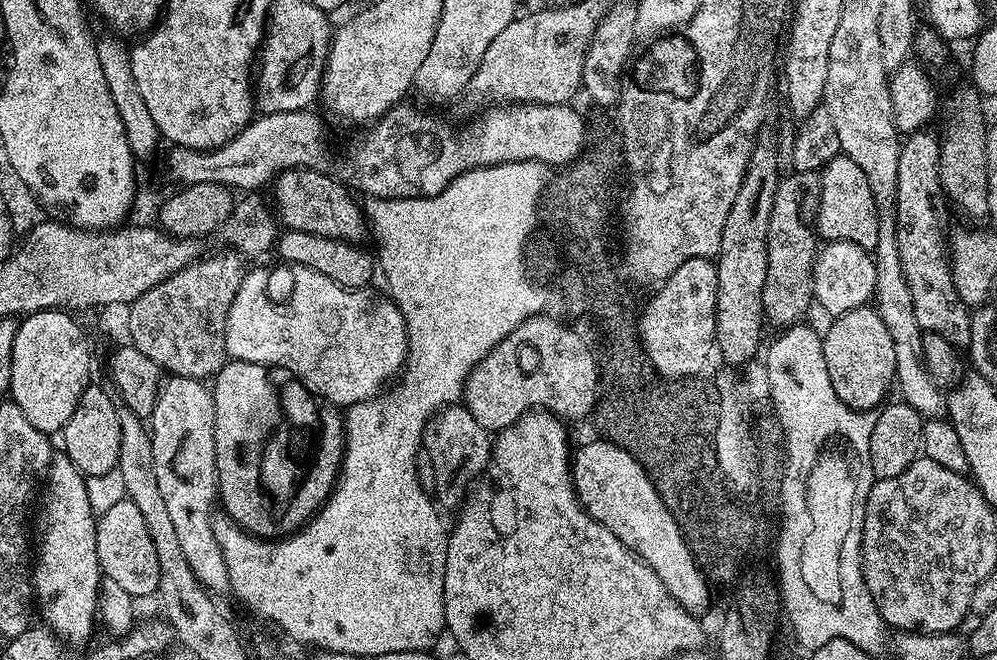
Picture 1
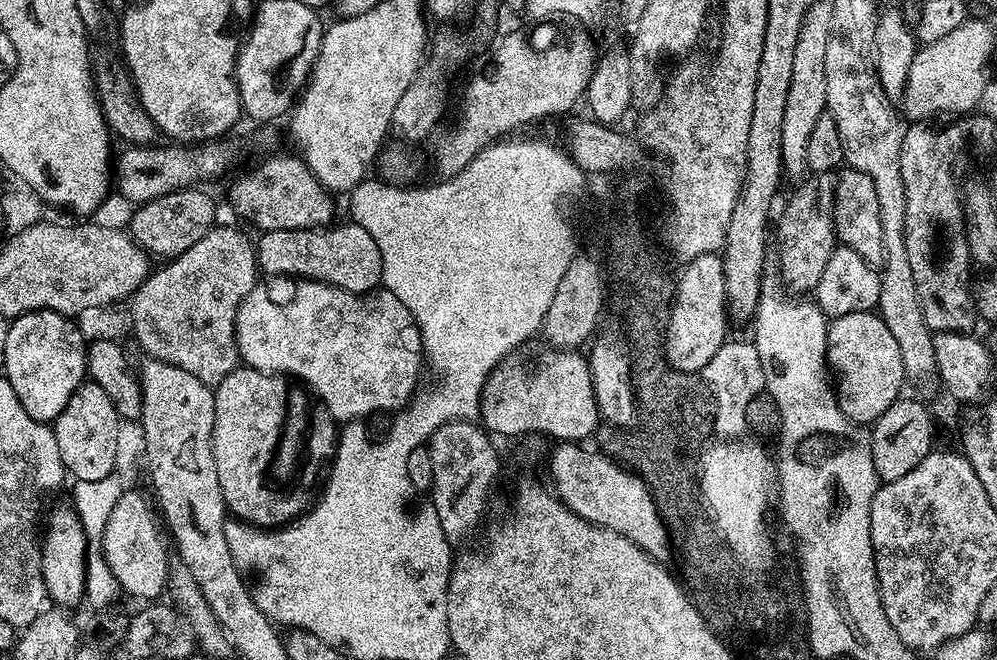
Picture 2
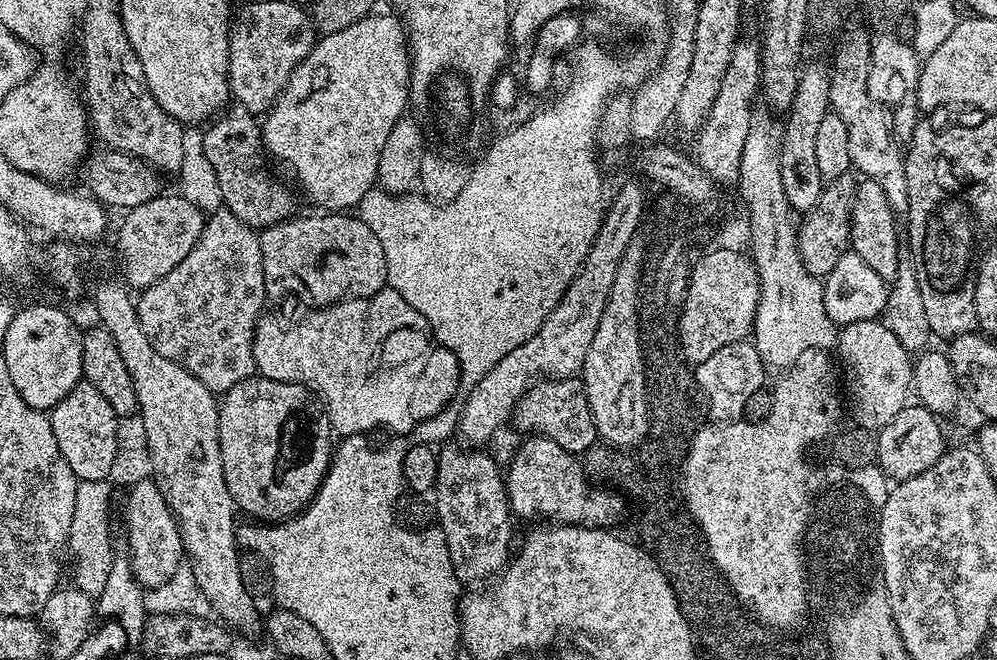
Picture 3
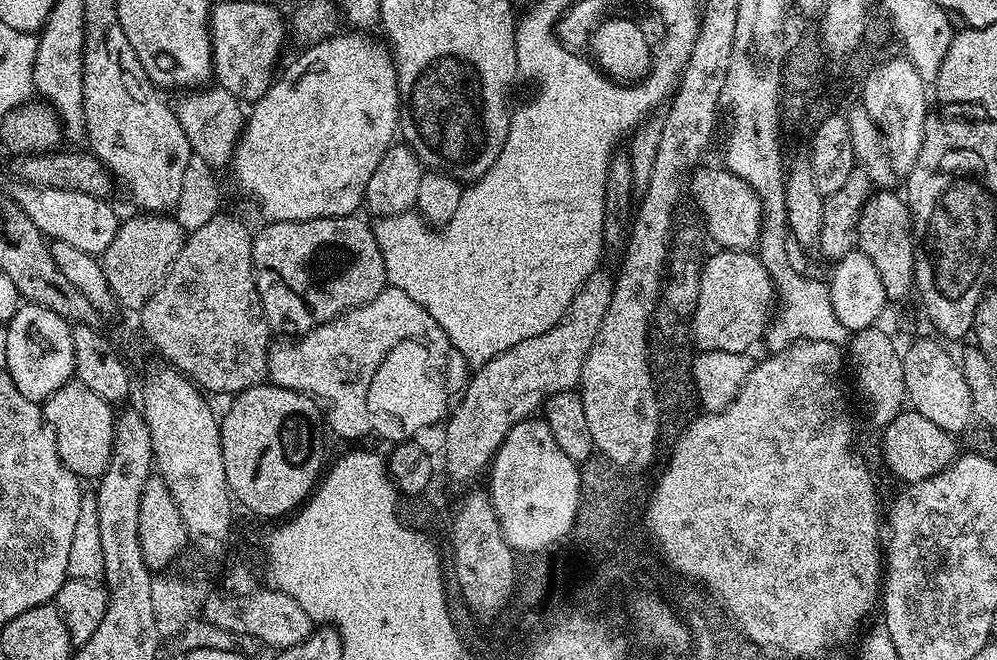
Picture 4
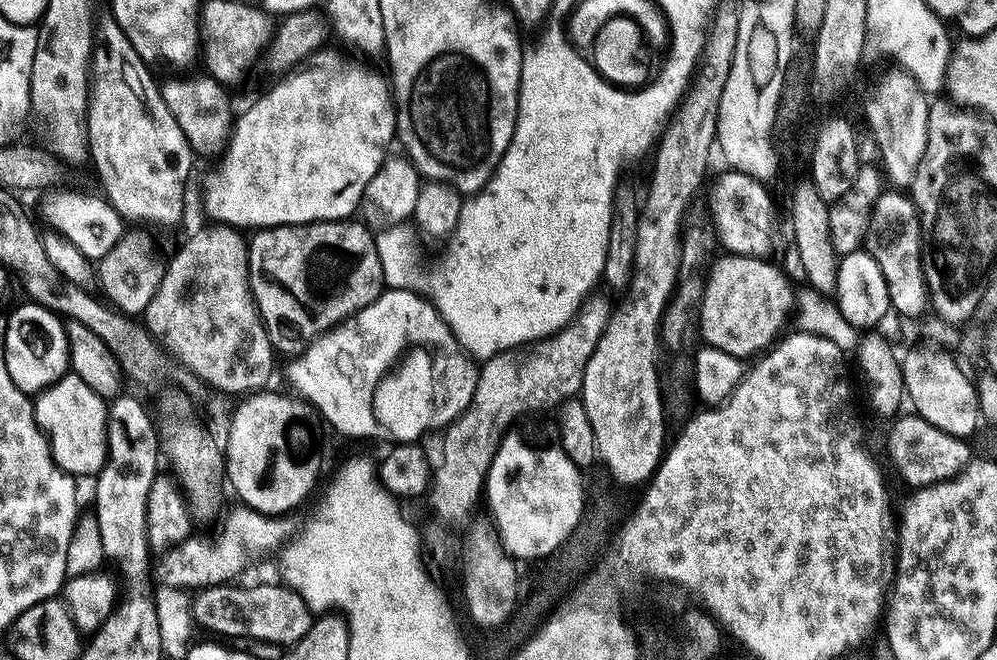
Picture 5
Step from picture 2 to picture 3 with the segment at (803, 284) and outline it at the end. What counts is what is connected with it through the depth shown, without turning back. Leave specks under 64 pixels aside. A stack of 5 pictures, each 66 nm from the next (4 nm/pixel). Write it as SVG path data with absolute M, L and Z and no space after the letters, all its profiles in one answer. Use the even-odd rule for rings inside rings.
M851 171L831 181L822 190L815 208L799 221L796 241L800 258L807 265L808 272L821 278L838 266L838 258L850 251L850 226L852 225L852 203L856 197L858 180Z

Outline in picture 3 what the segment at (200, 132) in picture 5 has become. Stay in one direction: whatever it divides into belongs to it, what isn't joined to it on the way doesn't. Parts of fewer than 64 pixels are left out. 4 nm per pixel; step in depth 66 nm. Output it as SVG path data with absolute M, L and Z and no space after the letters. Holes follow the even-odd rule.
M233 103L203 129L203 134L202 145L205 146L206 160L218 176L219 189L224 199L223 207L246 222L246 226L263 230L289 219L297 211L291 190L264 169L266 149L262 128L253 113L247 112L241 104Z

